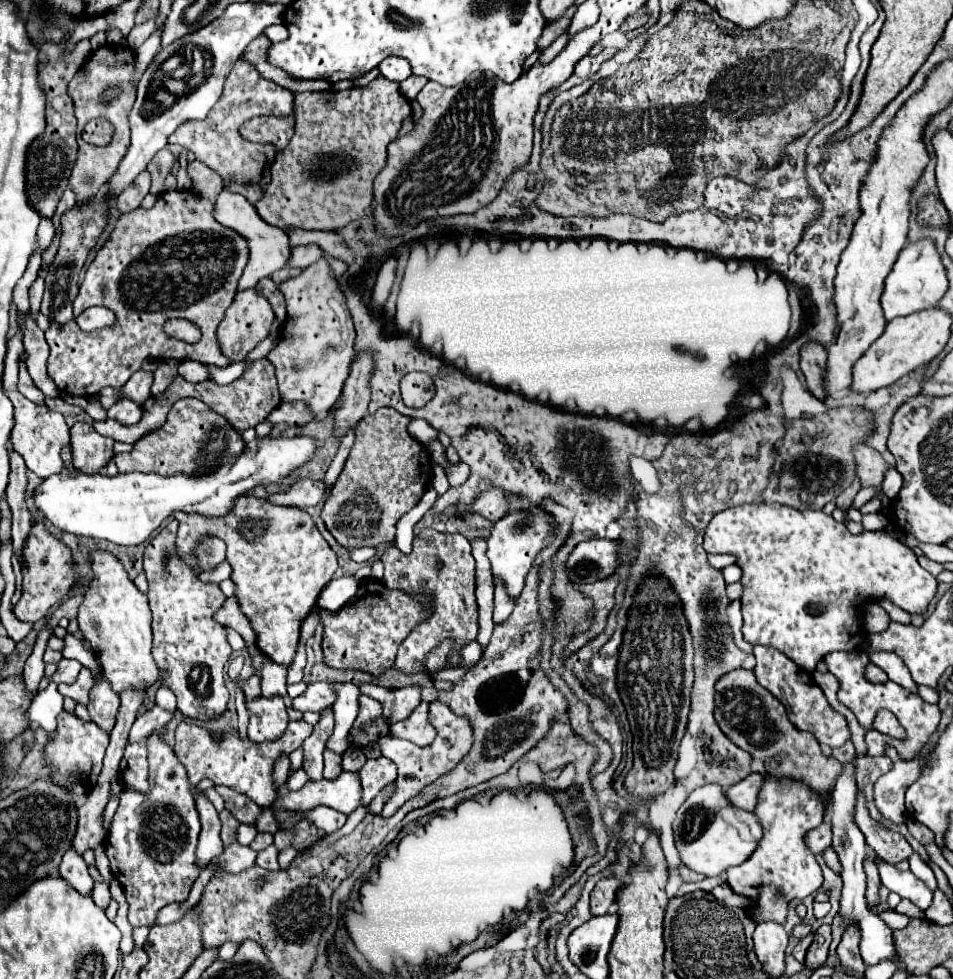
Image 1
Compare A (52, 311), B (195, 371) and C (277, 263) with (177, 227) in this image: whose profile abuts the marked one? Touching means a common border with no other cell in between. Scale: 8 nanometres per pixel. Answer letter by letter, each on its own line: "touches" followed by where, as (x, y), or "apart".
A: touches (72, 310)
B: touches (193, 360)
C: touches (237, 234)

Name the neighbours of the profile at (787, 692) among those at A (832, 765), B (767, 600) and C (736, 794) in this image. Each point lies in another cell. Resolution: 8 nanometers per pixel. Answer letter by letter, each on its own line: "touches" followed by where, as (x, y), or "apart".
A: touches (786, 710)
B: touches (784, 655)
C: apart

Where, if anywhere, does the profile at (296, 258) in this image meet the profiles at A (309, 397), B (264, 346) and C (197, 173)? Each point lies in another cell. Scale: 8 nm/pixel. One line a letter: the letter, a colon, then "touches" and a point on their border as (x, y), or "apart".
A: touches (312, 264)
B: apart
C: apart

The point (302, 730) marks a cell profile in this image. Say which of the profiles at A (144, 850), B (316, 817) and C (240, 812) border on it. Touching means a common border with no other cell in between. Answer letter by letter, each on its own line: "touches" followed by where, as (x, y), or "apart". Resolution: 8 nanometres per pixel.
A: touches (184, 768)
B: apart
C: touches (239, 792)

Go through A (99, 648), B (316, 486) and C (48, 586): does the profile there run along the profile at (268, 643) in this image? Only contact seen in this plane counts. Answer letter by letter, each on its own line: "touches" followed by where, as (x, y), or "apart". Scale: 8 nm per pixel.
A: apart
B: touches (284, 504)
C: apart

